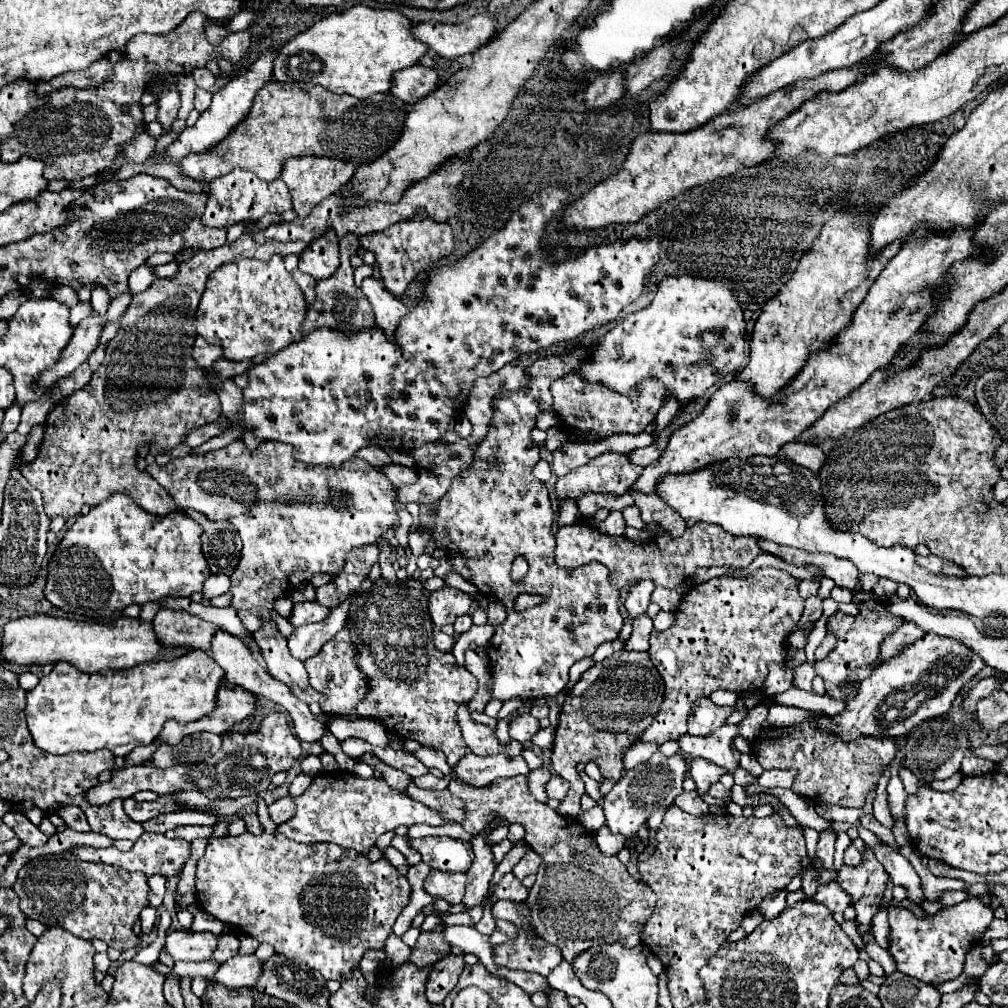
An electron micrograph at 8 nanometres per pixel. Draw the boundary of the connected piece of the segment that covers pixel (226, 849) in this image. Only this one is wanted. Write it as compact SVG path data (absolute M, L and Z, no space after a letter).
M245 832L235 838L209 838L205 856L197 862L195 888L205 912L243 930L257 942L271 944L277 954L305 962L313 970L319 970L323 978L339 982L351 978L351 968L359 964L367 948L385 946L385 938L391 934L397 916L407 906L411 892L407 880L385 858L371 862L355 850L331 846L329 842L299 844L279 832L261 836Z

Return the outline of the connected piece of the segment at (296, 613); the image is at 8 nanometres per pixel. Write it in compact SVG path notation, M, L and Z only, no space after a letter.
M301 602L295 604L293 614L291 614L291 624L297 628L301 624L309 624L309 622L321 622L323 618L327 618L331 610L325 606L319 606L317 602Z

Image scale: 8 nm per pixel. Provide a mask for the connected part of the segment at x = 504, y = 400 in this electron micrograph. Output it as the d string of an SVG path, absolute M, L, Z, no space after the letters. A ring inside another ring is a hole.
M571 352L563 358L559 356L545 356L535 360L527 372L533 376L533 384L529 388L517 390L517 392L505 392L495 398L495 416L489 426L487 438L481 442L475 462L471 464L469 470L465 470L459 478L455 478L451 490L437 502L437 520L433 526L433 538L437 540L439 548L445 548L449 552L451 564L459 566L463 564L463 578L469 582L477 582L477 588L487 594L499 598L507 606L507 620L495 630L491 642L487 644L487 656L489 656L489 668L495 676L493 682L493 696L499 698L501 702L507 702L509 698L545 698L545 696L555 696L561 692L569 680L569 668L583 660L589 658L595 648L603 642L615 640L621 626L623 618L617 608L617 598L619 590L611 586L607 572L607 566L601 562L589 562L583 564L581 568L561 568L555 566L555 534L551 532L553 524L553 510L549 502L549 492L547 486L539 480L533 478L531 470L539 462L539 446L535 446L529 438L531 428L535 426L535 416L541 410L547 410L553 406L553 396L551 396L551 384L563 376L569 374L577 368L575 362L583 358L585 352ZM515 556L525 556L529 562L529 572L525 580L513 582L511 580L511 564ZM529 592L529 594L539 594L545 600L529 610L517 612L513 610L513 600L517 594Z

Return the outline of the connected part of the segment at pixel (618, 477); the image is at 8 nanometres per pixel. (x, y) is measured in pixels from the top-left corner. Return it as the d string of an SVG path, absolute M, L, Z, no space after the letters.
M605 452L597 458L593 458L589 464L579 466L575 470L571 470L567 476L559 478L555 484L555 496L557 496L557 504L561 506L565 500L573 500L577 502L579 496L589 494L589 492L611 492L611 494L625 494L641 476L643 468L641 466L631 464L627 460L625 454L617 454L617 452Z

